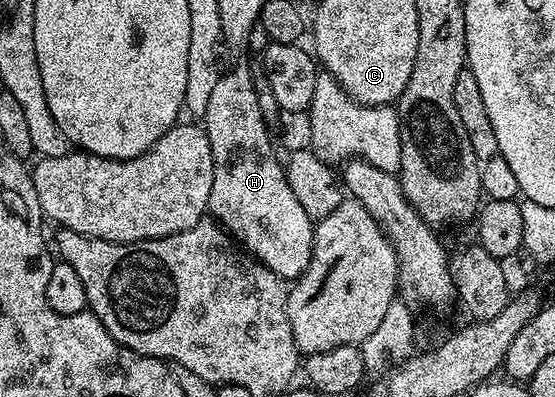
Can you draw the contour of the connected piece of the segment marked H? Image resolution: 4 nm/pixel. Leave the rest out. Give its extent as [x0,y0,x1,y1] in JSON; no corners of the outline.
[202,62,314,280]

